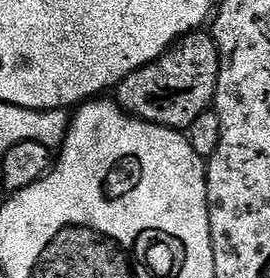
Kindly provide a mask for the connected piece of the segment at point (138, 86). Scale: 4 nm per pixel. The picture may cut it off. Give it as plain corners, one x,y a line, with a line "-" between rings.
197,29
191,35
181,35
163,55
159,55
153,63
148,63
142,69
130,73
130,77
122,80
114,88
115,102
122,110
127,111
136,119
141,119
154,125
169,127
175,131
184,131
203,111
213,106
220,72
220,54
211,34

